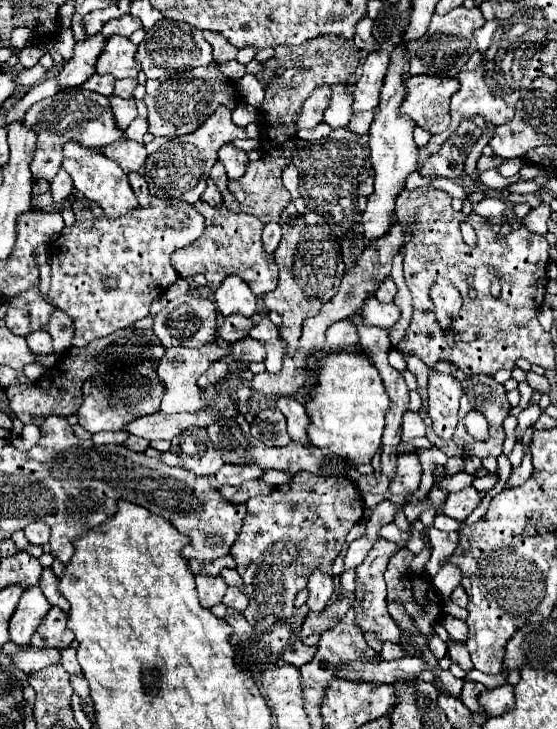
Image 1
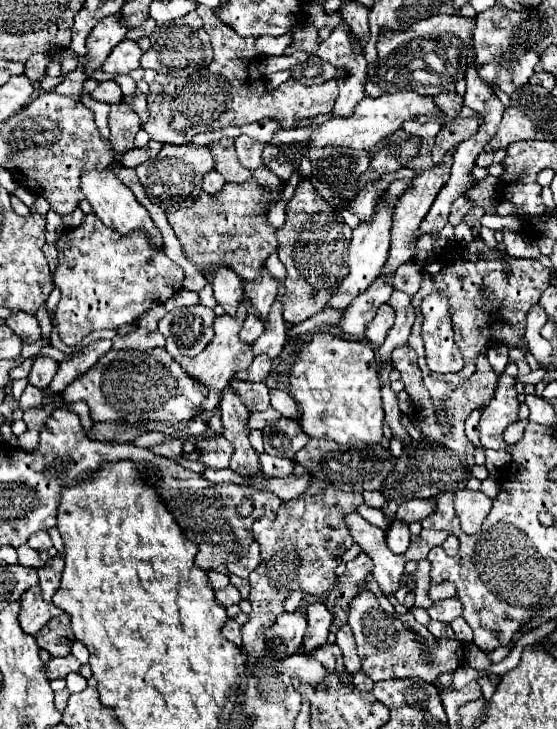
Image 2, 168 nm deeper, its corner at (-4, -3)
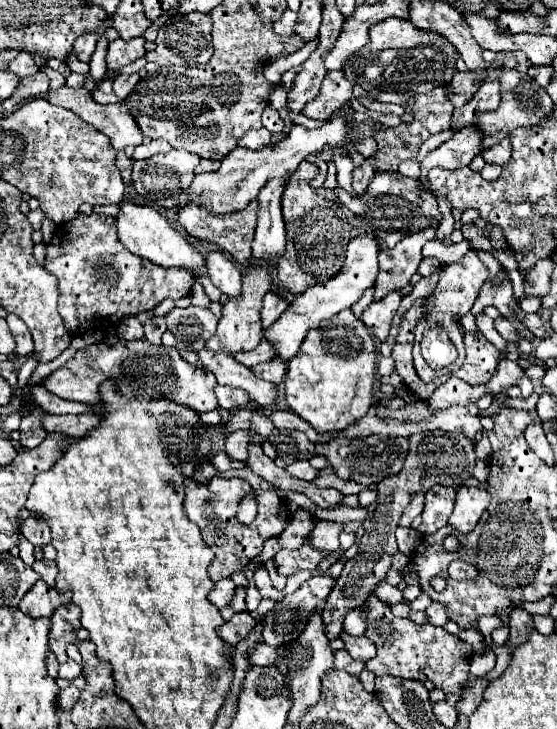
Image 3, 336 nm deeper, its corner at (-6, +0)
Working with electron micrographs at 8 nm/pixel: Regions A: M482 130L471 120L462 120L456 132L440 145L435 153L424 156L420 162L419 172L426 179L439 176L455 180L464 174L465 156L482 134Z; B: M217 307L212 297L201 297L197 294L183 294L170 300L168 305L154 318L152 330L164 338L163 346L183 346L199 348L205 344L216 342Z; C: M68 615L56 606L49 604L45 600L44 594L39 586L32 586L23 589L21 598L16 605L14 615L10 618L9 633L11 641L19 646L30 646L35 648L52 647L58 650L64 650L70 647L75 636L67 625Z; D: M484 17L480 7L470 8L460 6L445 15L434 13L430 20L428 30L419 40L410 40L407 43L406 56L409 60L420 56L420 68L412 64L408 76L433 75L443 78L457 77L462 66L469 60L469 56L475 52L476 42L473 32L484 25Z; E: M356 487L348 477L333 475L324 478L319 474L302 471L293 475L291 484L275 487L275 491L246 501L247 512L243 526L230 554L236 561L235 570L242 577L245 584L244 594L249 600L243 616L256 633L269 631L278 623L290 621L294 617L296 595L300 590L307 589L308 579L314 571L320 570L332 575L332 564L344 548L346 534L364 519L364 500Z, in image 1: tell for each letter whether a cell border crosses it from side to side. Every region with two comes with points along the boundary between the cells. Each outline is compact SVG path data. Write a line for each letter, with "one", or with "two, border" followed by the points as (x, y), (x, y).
A: one
B: one
C: two, border (52, 606), (30, 636), (30, 645)
D: one
E: one

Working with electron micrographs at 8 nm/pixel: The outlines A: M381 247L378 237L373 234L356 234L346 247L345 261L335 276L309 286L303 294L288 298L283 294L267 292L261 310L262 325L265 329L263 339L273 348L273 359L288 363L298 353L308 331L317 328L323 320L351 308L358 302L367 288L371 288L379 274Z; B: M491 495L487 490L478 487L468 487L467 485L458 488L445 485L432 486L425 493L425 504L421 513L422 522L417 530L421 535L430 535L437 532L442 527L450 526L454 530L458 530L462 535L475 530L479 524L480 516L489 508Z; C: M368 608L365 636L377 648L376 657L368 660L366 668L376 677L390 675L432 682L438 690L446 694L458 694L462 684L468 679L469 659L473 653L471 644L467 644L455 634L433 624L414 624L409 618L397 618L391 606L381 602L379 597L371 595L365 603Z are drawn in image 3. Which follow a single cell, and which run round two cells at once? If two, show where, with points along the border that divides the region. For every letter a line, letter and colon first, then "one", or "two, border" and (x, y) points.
A: two, border (290, 298), (285, 310), (265, 329)
B: two, border (457, 488), (453, 507), (446, 521), (447, 524)
C: one

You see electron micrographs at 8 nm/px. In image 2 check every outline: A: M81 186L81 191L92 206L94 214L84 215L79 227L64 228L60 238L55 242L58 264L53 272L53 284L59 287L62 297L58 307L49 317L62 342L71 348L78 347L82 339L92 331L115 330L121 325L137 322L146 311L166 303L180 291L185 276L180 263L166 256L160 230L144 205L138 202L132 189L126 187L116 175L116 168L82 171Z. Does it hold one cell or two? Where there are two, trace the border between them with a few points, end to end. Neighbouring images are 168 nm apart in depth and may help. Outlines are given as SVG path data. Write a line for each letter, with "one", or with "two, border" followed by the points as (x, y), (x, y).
A: two, border (95, 213), (106, 226), (122, 234), (141, 229), (162, 248)

